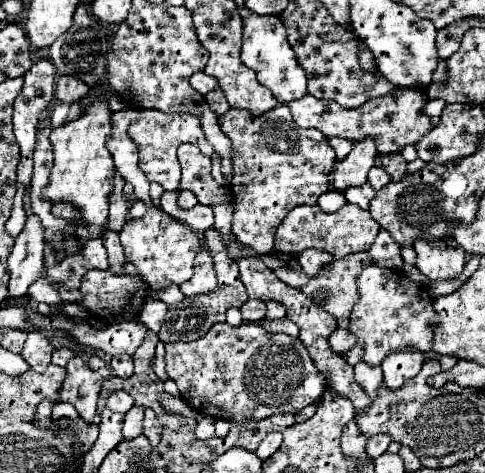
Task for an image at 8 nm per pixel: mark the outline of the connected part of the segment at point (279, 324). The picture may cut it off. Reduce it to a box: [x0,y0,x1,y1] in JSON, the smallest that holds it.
[264,318,298,336]

